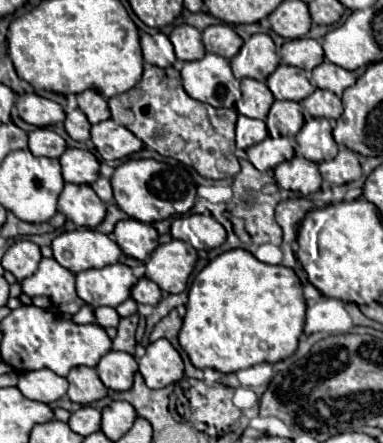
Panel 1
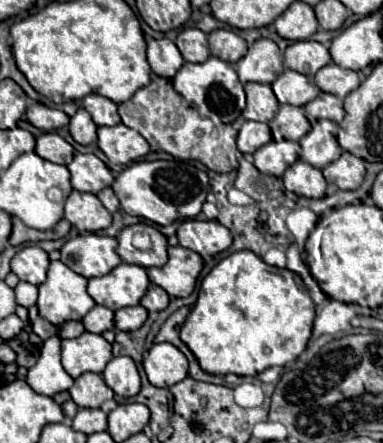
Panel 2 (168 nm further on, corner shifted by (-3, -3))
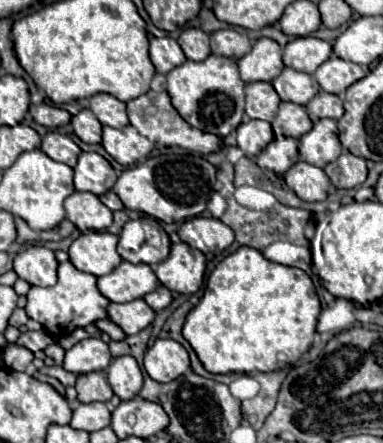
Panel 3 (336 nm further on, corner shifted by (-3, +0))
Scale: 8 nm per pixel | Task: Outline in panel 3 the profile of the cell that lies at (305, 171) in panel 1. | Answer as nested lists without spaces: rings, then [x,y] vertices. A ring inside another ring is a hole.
[[[296,162],[286,174],[284,174],[286,186],[302,200],[306,202],[318,202],[326,200],[330,180],[326,172],[318,166],[312,166],[308,162]]]

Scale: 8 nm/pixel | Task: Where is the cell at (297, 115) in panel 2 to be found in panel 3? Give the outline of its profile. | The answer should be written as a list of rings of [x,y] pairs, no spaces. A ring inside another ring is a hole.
[[[282,102],[276,120],[280,122],[284,136],[292,136],[292,138],[300,138],[302,134],[306,134],[308,130],[312,130],[312,120],[306,114],[306,108],[294,102]]]

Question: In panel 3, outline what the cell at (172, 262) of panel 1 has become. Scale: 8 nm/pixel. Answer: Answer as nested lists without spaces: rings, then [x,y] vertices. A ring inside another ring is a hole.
[[[172,244],[170,256],[156,266],[158,280],[174,292],[180,294],[194,294],[200,290],[206,272],[206,256],[184,244]]]

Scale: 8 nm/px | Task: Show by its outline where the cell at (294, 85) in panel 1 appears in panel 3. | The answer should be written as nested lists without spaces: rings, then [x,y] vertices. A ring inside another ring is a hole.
[[[284,68],[282,74],[272,82],[272,86],[282,100],[302,104],[302,106],[308,104],[320,90],[314,76],[292,70],[292,68]]]

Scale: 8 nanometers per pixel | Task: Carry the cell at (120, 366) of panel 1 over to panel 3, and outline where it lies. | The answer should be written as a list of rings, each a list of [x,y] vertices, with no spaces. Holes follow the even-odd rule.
[[[128,356],[112,360],[108,372],[108,384],[112,386],[114,394],[120,396],[120,400],[134,398],[142,388],[142,372],[138,362]]]

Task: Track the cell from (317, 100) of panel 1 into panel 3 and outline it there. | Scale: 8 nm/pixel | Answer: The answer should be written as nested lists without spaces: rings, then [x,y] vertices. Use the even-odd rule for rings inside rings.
[[[320,90],[308,104],[306,110],[312,118],[342,118],[344,108],[342,108],[342,98],[336,94],[328,94],[324,90]]]

